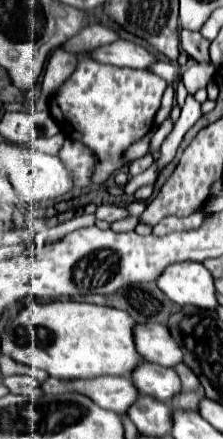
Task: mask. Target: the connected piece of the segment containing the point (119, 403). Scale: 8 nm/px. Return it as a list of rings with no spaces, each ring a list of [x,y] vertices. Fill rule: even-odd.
[[[48,377],[41,388],[46,394],[86,393],[102,409],[116,413],[126,413],[138,397],[132,381],[126,377],[96,377],[96,381],[56,381]]]

